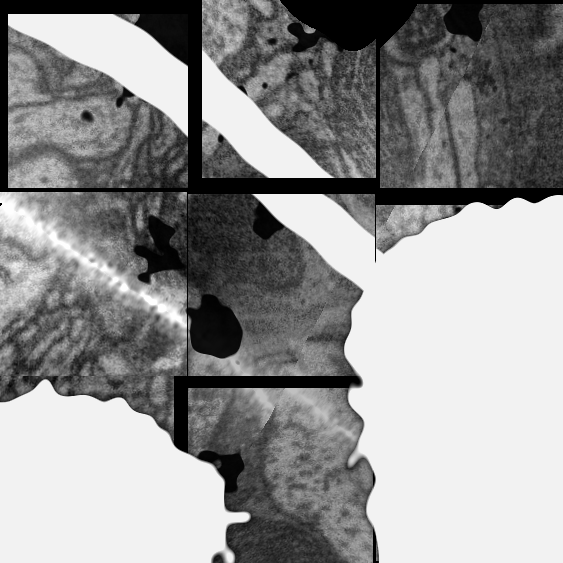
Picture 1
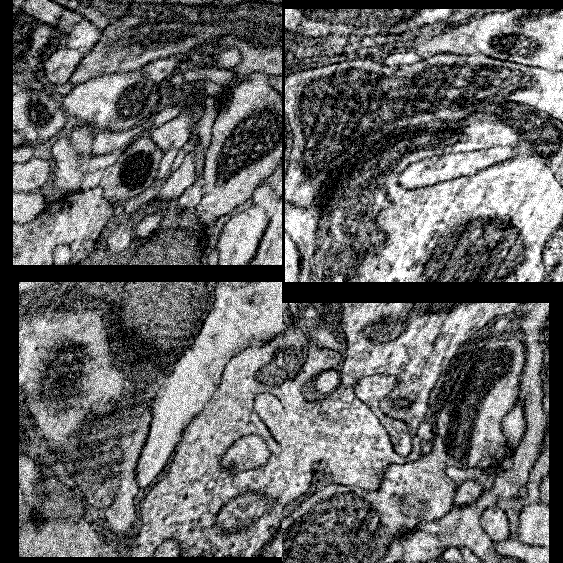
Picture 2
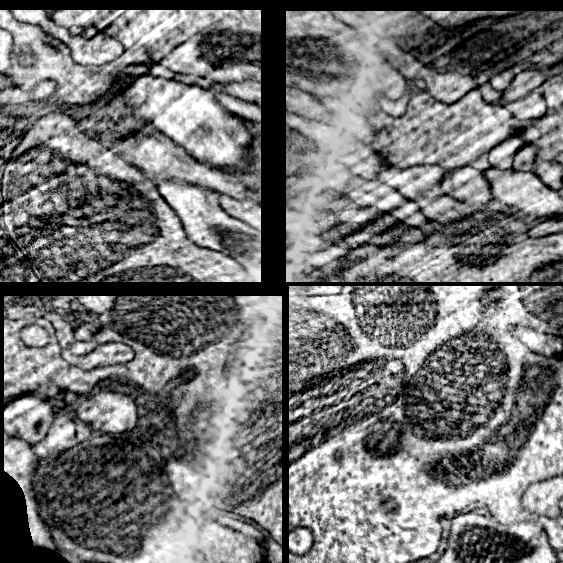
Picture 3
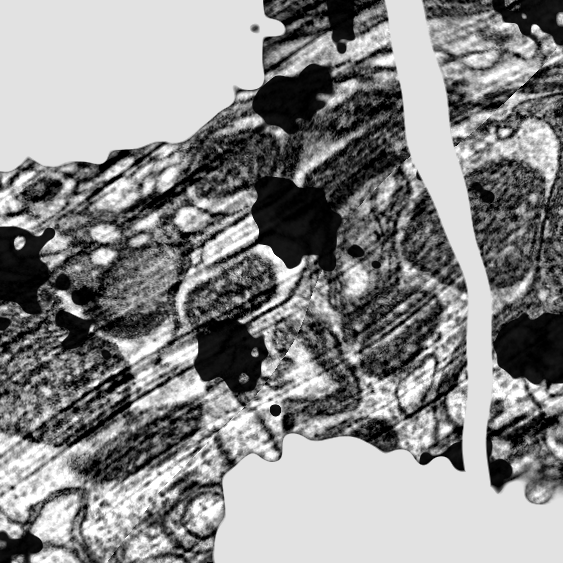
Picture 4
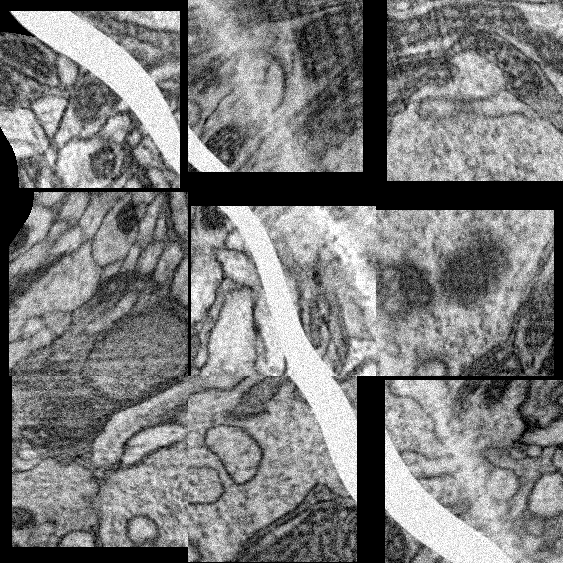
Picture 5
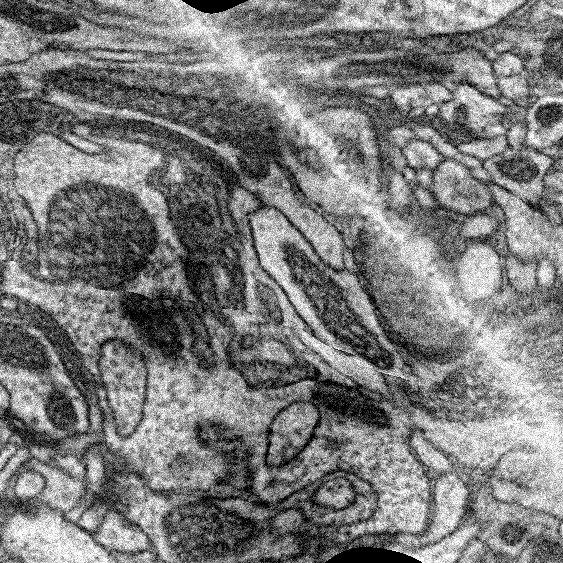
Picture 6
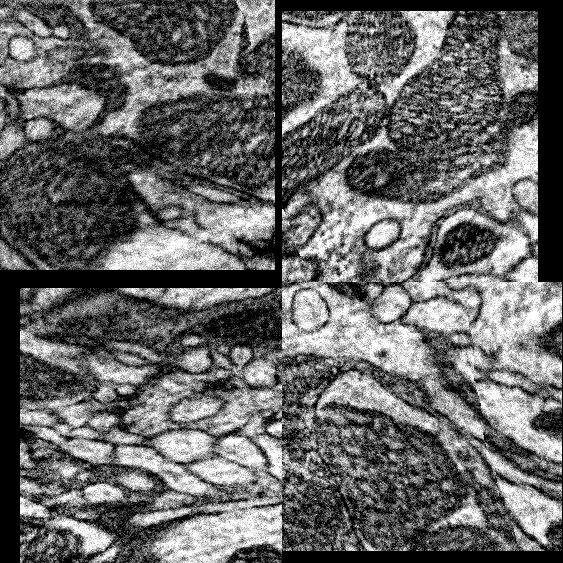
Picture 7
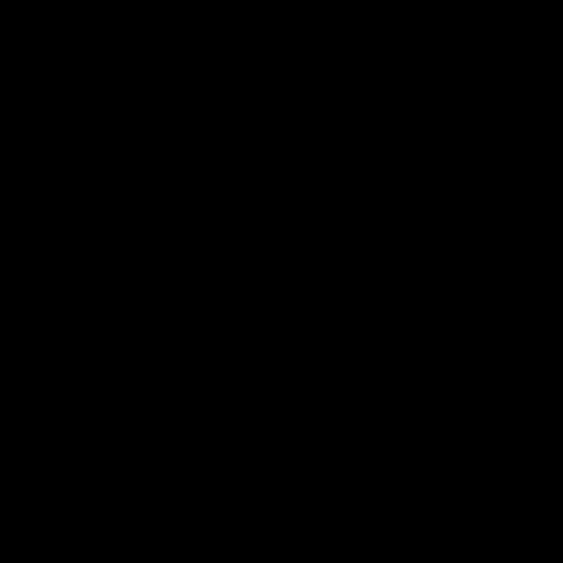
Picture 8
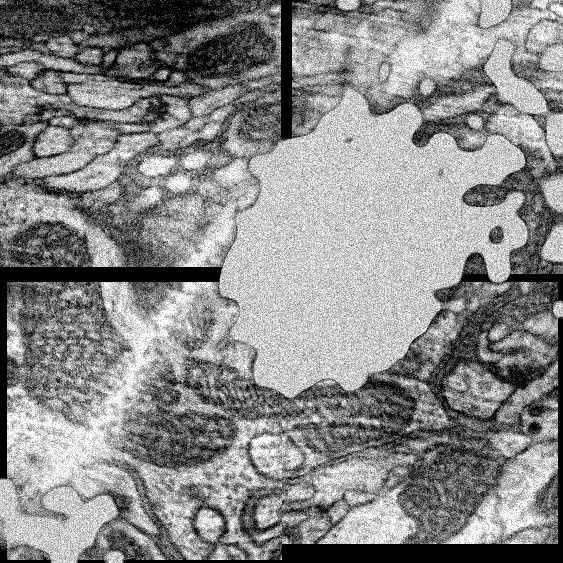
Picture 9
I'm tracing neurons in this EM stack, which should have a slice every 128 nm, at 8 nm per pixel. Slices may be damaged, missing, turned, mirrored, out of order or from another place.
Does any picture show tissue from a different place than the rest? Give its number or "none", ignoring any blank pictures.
1

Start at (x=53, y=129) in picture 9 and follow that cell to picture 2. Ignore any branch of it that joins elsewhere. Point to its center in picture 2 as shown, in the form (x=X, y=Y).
(x=29, y=176)

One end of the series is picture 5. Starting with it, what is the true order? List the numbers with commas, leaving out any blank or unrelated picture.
5, 2, 6, 4, 9, 7, 3

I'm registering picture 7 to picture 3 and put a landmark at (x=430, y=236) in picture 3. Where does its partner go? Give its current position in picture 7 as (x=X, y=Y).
(x=183, y=492)

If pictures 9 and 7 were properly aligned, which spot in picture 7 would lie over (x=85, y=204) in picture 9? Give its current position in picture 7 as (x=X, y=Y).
(x=225, y=521)

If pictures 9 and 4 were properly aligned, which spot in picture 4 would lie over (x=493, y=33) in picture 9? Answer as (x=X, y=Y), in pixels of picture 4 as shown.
(x=506, y=65)

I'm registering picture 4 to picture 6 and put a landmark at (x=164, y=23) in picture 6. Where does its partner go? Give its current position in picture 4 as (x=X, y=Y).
(x=367, y=26)

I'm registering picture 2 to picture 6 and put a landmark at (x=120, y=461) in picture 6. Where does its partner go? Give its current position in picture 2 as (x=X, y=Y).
(x=410, y=476)

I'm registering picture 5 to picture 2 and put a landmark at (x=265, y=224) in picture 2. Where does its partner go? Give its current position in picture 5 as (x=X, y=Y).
(x=255, y=286)

